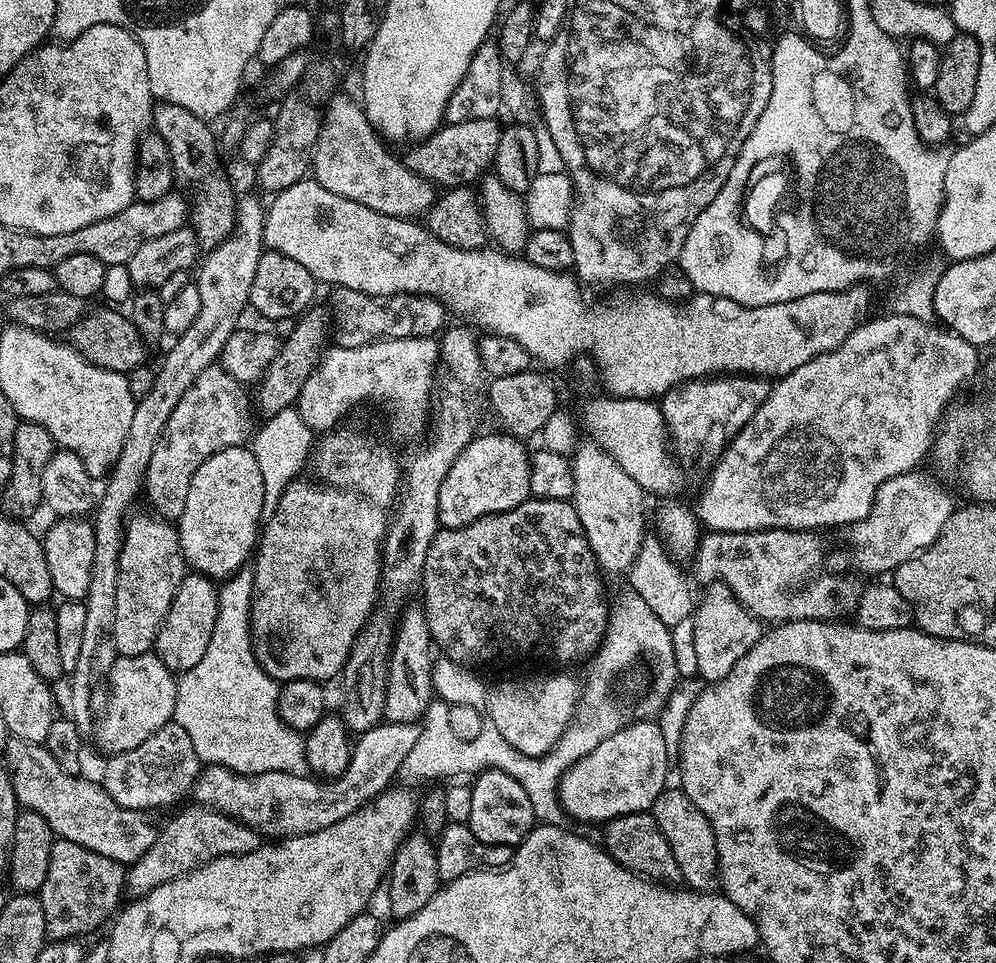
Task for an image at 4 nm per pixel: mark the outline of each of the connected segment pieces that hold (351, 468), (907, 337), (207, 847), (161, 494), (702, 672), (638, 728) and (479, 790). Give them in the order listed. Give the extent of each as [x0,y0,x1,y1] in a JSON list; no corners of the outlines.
[[252,426,402,682],[694,315,980,532],[126,802,262,897],[143,366,254,521],[690,584,762,682],[560,718,669,826],[468,768,538,846]]

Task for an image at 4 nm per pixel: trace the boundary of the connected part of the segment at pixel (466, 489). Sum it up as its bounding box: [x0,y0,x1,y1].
[438,434,532,527]

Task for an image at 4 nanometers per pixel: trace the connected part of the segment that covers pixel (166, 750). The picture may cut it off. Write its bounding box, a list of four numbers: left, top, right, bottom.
[102,722,202,813]

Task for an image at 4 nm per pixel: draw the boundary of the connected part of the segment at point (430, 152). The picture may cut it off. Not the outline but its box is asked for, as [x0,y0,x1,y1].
[401,117,502,187]

